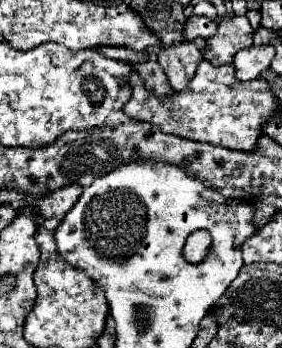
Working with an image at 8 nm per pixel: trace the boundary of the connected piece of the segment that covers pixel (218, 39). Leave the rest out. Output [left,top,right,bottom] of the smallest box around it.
[205,16,253,66]

